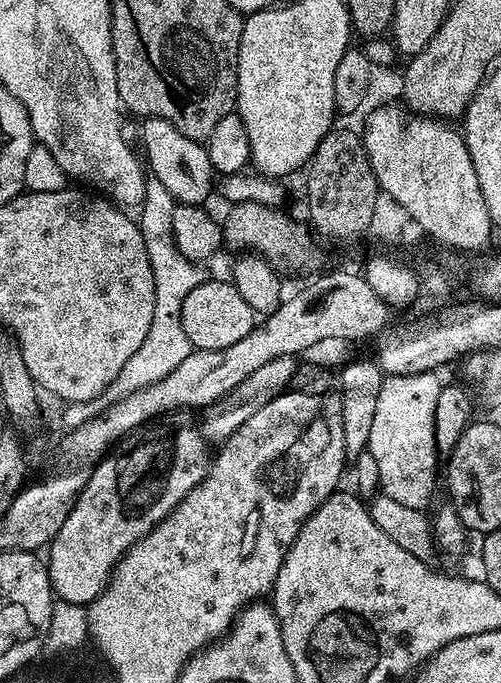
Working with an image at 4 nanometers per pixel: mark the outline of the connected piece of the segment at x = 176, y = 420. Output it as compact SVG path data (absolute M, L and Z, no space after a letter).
M184 410L164 413L135 432L129 432L96 465L86 486L78 494L66 522L62 522L62 530L58 530L46 549L48 577L57 601L87 606L99 598L108 585L116 563L128 553L130 546L134 546L143 536L148 536L154 526L162 523L181 504L190 490L197 488L207 478L210 445L197 421L195 424L188 416L191 415Z

